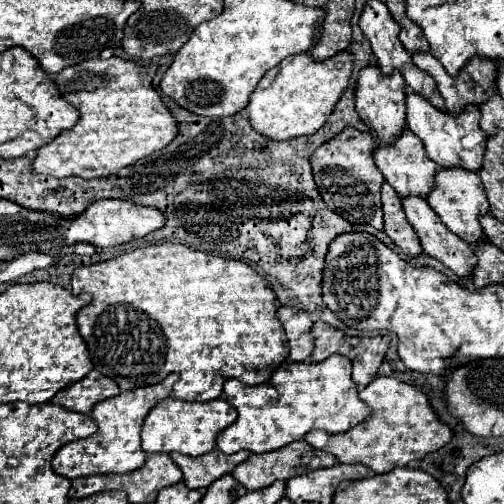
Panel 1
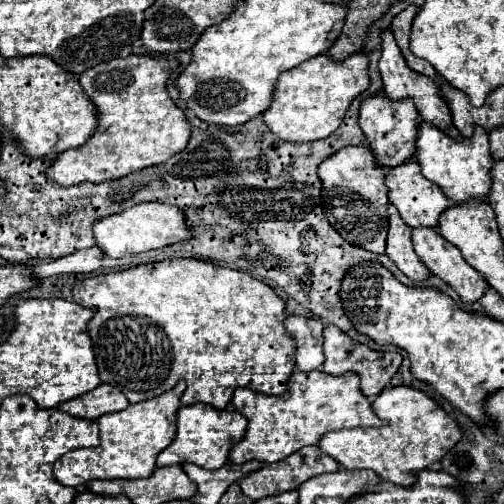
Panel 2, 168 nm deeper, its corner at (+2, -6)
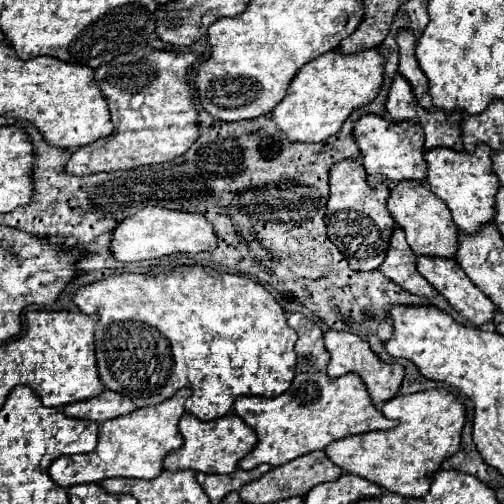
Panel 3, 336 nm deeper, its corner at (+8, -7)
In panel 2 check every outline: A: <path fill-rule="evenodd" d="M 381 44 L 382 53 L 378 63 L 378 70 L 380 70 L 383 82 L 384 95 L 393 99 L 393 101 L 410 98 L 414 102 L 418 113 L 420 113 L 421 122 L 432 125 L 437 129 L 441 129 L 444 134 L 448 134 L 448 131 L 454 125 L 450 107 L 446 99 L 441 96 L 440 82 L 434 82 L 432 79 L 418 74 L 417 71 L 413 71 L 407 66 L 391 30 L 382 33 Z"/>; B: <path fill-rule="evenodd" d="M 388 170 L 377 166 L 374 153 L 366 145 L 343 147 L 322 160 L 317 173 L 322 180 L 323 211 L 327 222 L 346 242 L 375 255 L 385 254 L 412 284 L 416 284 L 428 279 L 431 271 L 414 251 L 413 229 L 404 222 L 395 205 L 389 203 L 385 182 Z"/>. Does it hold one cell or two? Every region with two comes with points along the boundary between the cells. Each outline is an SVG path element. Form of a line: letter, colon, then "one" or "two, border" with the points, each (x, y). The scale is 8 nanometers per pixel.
A: one
B: two, border (389, 203), (387, 206), (388, 227), (385, 253)

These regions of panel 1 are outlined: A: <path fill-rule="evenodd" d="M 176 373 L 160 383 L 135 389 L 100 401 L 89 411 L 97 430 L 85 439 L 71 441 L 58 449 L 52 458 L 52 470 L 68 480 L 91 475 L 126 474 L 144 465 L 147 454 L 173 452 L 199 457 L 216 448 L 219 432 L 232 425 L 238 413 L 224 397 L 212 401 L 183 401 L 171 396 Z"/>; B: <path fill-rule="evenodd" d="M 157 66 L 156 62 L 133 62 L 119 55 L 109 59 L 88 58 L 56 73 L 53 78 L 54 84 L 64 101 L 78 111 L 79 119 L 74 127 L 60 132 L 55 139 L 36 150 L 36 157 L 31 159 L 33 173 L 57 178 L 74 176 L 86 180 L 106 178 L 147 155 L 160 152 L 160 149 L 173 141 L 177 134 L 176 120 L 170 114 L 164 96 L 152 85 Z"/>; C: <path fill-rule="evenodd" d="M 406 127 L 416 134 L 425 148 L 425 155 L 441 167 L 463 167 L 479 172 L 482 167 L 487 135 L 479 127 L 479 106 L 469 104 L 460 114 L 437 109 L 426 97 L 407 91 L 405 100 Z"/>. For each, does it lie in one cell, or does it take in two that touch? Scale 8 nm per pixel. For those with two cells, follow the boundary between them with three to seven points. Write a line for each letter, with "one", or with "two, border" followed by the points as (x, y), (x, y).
A: two, border (170, 396), (162, 399), (143, 419), (140, 427), (140, 446), (146, 454)
B: one
C: one

